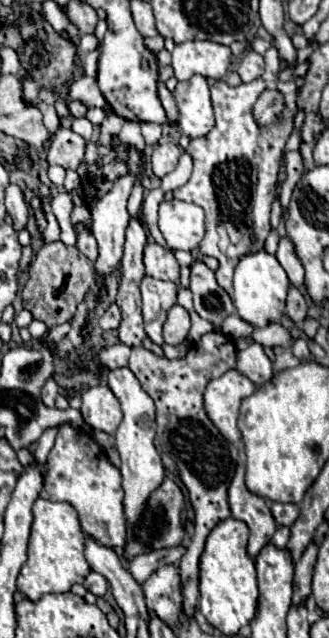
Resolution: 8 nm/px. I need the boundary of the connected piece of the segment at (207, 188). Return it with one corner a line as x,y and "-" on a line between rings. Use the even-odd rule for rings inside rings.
267,49
265,73
251,81
241,83
239,87
229,87
225,81
215,81
211,87
215,127
205,135
191,141
187,151
193,157
191,179
173,191
175,199
195,203
205,211
205,237
199,243
203,255
215,257
219,261
217,283
231,293
233,289
233,271
237,259
247,253
263,249
265,237
271,229
269,211
273,201
273,183
277,181
282,150
293,129
295,117
295,81
279,83
279,57
277,49
-
265,89
279,89
283,95
283,111
279,115
279,127
259,127
253,105

